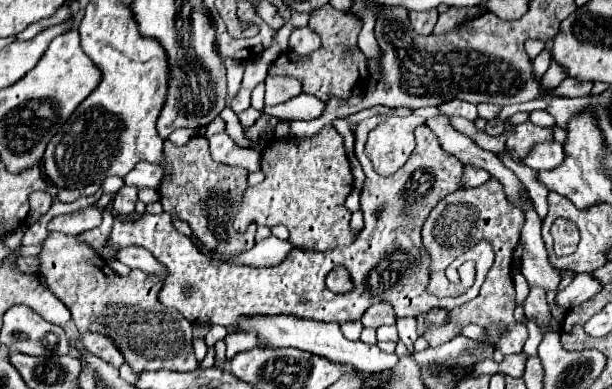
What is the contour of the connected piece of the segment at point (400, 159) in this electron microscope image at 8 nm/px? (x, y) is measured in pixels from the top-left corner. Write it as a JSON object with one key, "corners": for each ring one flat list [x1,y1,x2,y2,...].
{"corners":[[413,114,407,118,392,115,369,132,365,154,379,176,391,176,405,164,416,146,414,130,425,120]]}

